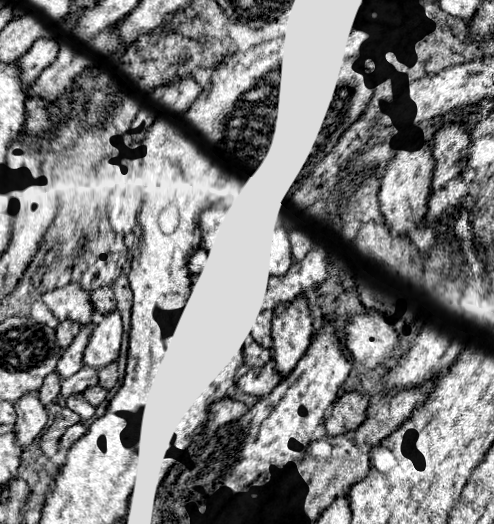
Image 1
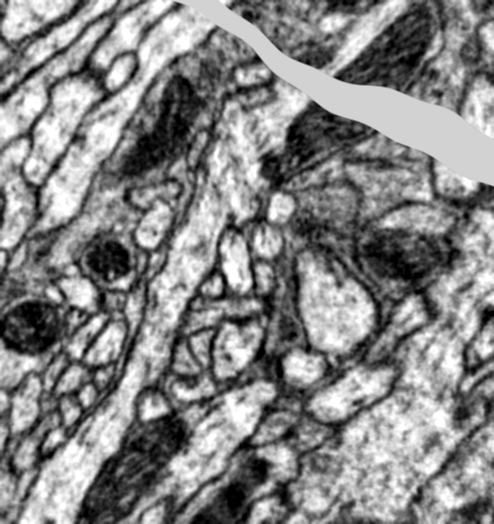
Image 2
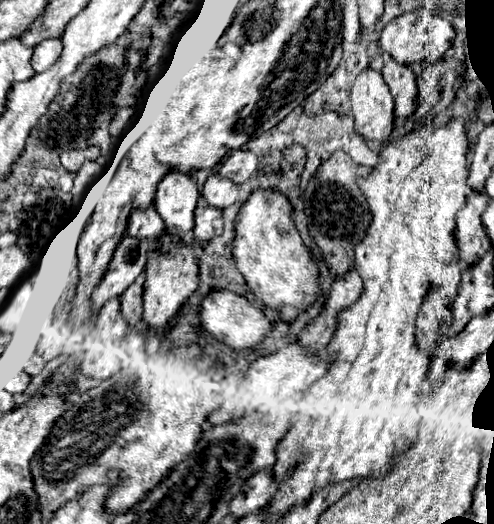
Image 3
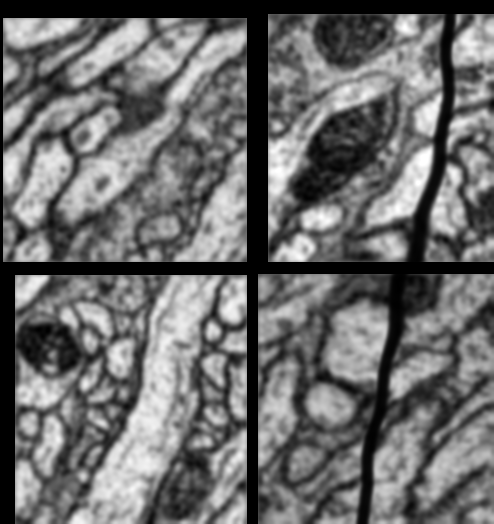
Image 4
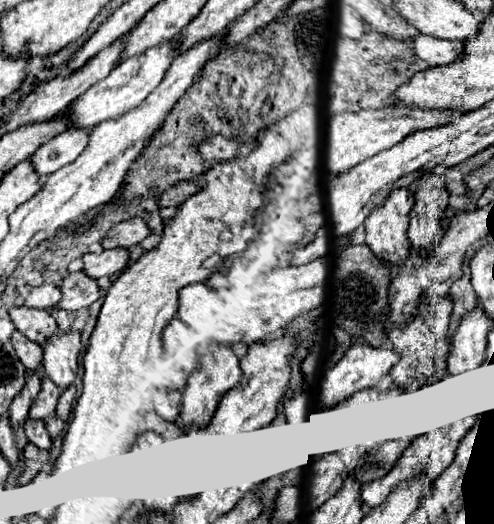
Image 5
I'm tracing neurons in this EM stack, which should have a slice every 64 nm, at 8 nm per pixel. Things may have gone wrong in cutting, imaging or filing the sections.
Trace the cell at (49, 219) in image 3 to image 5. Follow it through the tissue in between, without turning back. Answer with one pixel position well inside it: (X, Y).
(80, 293)

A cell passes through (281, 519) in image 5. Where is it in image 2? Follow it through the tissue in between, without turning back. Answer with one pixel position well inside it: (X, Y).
(280, 421)

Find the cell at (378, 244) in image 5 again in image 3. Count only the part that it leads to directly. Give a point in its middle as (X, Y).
(372, 101)

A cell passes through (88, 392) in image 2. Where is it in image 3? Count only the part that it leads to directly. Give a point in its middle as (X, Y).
(33, 364)

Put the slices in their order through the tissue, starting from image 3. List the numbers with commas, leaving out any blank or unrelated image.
3, 2, 1, 4, 5

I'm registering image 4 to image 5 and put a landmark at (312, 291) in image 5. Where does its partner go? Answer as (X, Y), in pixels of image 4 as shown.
(343, 281)

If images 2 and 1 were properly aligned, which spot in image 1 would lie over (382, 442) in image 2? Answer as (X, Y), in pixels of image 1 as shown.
(438, 423)

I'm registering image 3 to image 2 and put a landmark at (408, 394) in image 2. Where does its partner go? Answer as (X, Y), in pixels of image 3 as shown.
(361, 366)

